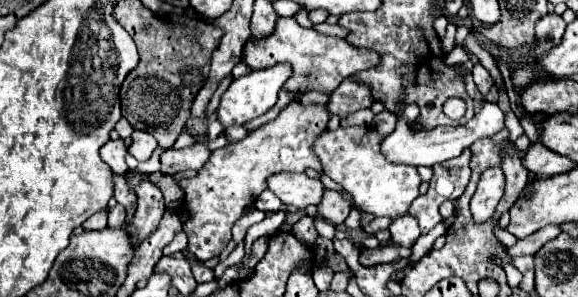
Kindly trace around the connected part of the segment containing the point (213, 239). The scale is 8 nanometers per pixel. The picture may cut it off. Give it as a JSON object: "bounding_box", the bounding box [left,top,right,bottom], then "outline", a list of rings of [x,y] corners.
{"bounding_box":[180,101,330,261],"outline":[[[292,101],[274,121],[268,121],[266,125],[248,133],[238,143],[212,151],[210,159],[204,163],[196,177],[182,179],[180,187],[186,193],[184,201],[192,213],[190,221],[184,223],[184,231],[188,235],[188,251],[200,261],[218,255],[232,239],[232,225],[266,189],[262,181],[266,181],[270,175],[282,171],[302,173],[306,167],[322,171],[318,157],[314,157],[312,143],[314,137],[318,137],[318,133],[328,125],[328,119],[330,113],[326,105],[302,105],[300,101]]]}

